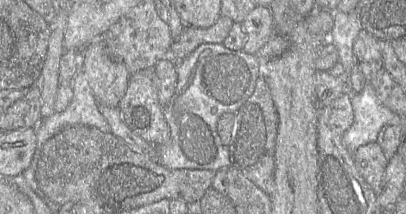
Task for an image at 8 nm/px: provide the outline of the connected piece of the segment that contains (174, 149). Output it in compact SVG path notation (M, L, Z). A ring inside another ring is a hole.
M223 44L199 45L177 63L177 84L172 101L162 107L169 126L169 141L157 146L157 161L167 169L227 169L231 162L228 146L222 144L217 122L224 113L235 113L255 89L261 62L256 55L231 50Z

